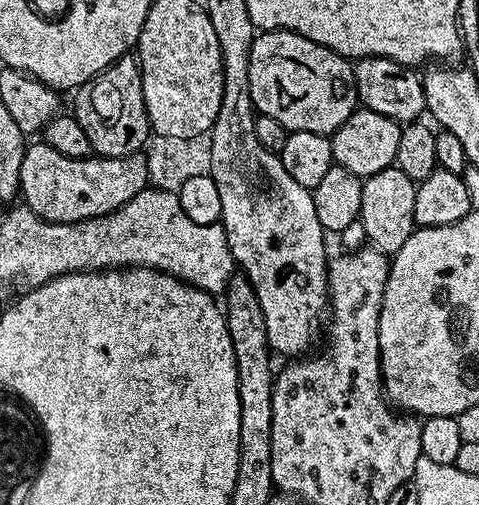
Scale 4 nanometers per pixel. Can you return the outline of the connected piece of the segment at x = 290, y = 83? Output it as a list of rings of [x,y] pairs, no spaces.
[[[265,31],[256,34],[253,49],[249,53],[249,89],[256,112],[273,117],[273,121],[286,127],[288,132],[308,131],[330,137],[337,128],[345,125],[359,103],[352,64],[336,51],[317,45],[292,31]]]

